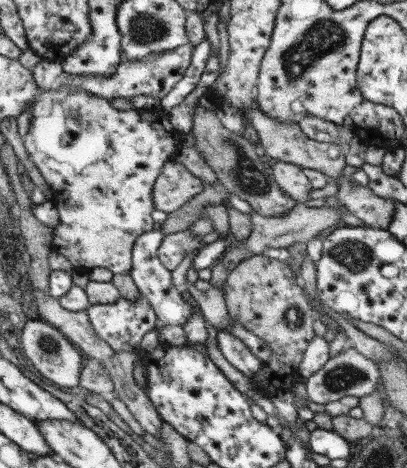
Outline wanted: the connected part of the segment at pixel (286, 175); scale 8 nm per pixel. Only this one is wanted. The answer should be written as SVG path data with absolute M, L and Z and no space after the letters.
M278 161L270 167L270 172L274 175L278 186L297 203L304 203L310 198L313 188L300 166Z

